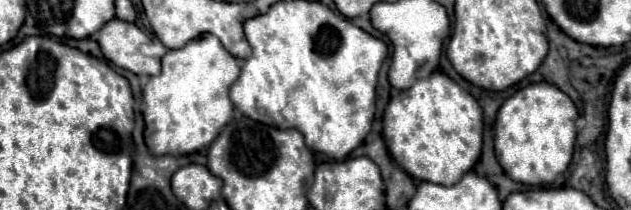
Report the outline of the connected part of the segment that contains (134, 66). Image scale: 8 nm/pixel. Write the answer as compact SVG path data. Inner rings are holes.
M111 19L97 33L97 43L105 59L135 75L159 75L161 71L159 57L147 57L141 53L141 47L149 45L151 39L135 23Z

